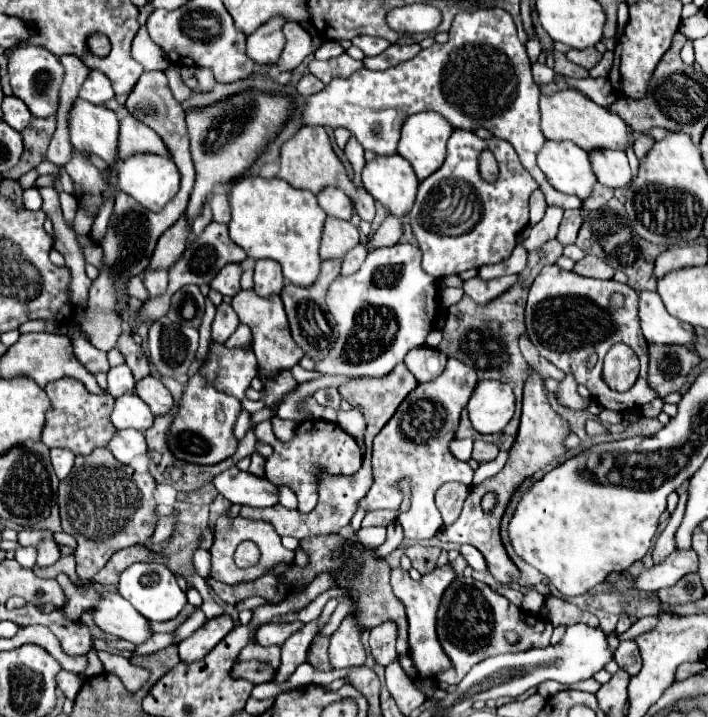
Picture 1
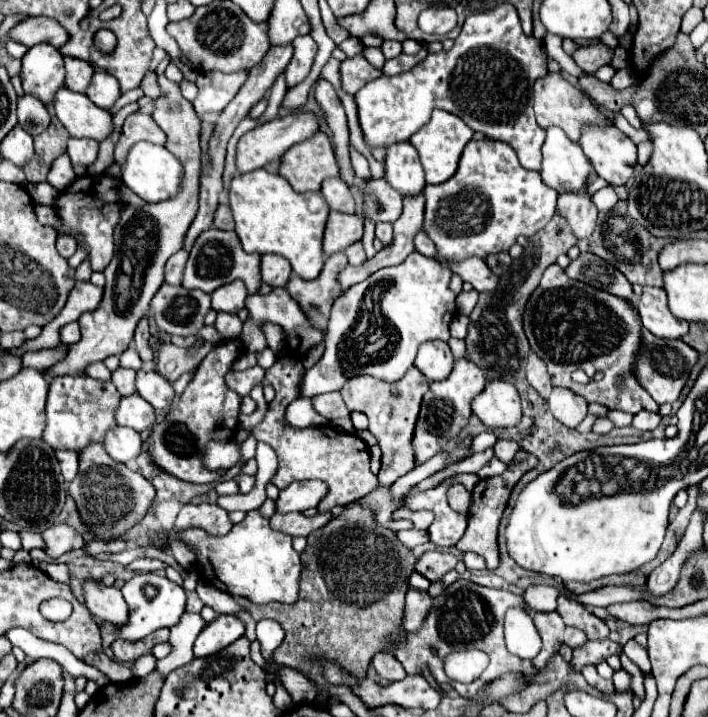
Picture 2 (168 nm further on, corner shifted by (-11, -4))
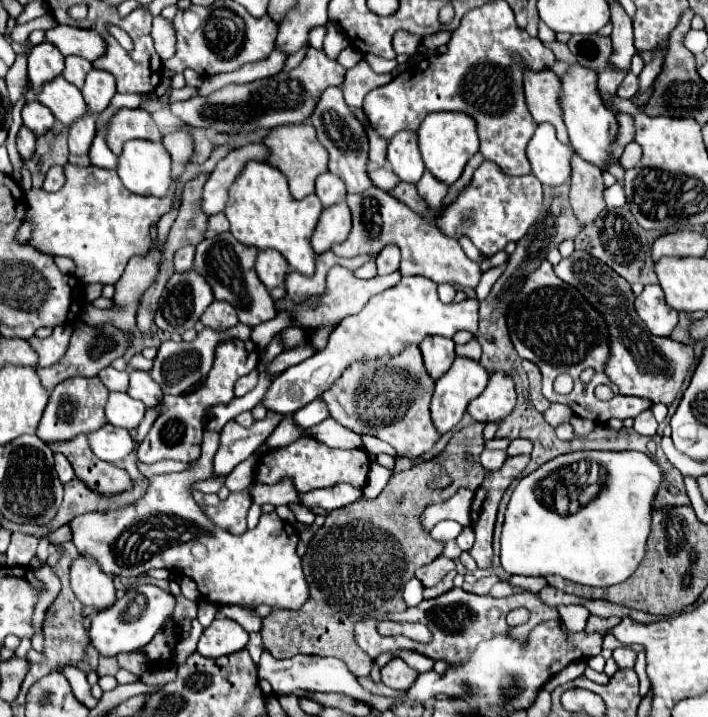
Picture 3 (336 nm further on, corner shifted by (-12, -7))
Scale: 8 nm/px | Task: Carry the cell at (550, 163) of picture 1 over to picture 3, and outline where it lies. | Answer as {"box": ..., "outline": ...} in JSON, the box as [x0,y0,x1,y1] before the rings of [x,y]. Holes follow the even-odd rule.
{"box":[528,123,572,185],"outline":[[[540,123],[528,143],[528,161],[532,173],[542,185],[562,185],[570,177],[572,147],[556,139],[556,131],[548,123]]]}

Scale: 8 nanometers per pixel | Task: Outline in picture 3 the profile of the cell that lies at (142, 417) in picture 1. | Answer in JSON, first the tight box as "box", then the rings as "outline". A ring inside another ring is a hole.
{"box":[104,393,146,431],"outline":[[[110,393],[104,411],[106,411],[108,423],[132,431],[142,421],[146,407],[142,401],[136,401],[132,397],[128,397],[126,393]]]}

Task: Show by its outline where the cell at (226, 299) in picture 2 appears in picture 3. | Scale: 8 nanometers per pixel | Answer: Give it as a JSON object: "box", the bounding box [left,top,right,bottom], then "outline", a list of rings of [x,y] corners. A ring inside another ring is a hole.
{"box":[200,301,238,331],"outline":[[[214,301],[204,311],[200,321],[204,323],[204,327],[210,327],[214,331],[226,331],[238,323],[238,317],[236,317],[236,311],[232,305],[228,305],[226,301]]]}

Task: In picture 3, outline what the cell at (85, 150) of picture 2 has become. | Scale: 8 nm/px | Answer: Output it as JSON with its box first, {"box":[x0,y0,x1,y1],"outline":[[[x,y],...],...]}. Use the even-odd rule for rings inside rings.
{"box":[68,113,96,155],"outline":[[[88,113],[88,117],[82,117],[80,121],[76,121],[76,125],[70,125],[70,137],[68,137],[70,153],[74,153],[74,155],[88,153],[94,133],[96,133],[96,127],[94,127],[92,113]]]}

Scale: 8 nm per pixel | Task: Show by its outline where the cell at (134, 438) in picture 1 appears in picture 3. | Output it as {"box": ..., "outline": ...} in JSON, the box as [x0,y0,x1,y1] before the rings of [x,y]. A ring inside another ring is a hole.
{"box":[86,423,134,463],"outline":[[[110,423],[100,427],[98,431],[88,433],[86,437],[92,453],[108,463],[120,463],[128,453],[134,451],[134,441],[128,429],[114,427]]]}

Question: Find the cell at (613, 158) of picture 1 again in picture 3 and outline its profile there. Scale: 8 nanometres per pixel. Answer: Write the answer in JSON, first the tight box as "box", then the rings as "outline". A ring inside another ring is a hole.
{"box":[560,63,616,167],"outline":[[[578,63],[568,65],[566,73],[560,77],[560,109],[562,109],[562,119],[568,129],[570,145],[572,149],[584,157],[586,161],[602,167],[602,163],[610,155],[610,143],[616,137],[616,117],[604,107],[600,93],[598,93],[598,73],[582,67]]]}

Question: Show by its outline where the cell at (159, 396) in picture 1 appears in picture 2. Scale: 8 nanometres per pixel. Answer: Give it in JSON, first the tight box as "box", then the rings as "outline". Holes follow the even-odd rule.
{"box":[137,370,173,410],"outline":[[[139,370],[137,372],[137,392],[157,410],[165,410],[173,402],[173,386],[157,372]]]}

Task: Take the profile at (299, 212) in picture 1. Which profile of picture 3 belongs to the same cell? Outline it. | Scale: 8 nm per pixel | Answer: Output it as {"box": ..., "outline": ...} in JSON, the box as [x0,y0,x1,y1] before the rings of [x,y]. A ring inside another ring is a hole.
{"box":[224,161,322,275],"outline":[[[248,161],[228,189],[224,215],[230,221],[230,233],[240,243],[254,245],[258,249],[276,249],[284,255],[294,271],[312,275],[316,253],[312,251],[310,235],[318,223],[320,211],[322,205],[316,195],[308,195],[302,201],[296,201],[290,195],[286,177],[276,167],[264,161]]]}

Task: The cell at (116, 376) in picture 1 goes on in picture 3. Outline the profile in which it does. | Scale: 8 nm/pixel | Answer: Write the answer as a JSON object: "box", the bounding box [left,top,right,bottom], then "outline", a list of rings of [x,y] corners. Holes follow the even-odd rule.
{"box":[98,367,128,391],"outline":[[[106,367],[104,371],[98,373],[98,377],[110,391],[126,391],[128,389],[128,371],[116,371],[114,367]]]}

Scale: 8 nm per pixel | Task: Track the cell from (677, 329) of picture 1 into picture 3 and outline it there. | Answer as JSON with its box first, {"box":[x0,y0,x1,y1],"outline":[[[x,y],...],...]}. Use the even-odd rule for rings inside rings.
{"box":[636,285,678,337],"outline":[[[660,285],[644,287],[644,291],[636,297],[636,311],[652,335],[670,337],[678,323],[678,311],[666,305]]]}

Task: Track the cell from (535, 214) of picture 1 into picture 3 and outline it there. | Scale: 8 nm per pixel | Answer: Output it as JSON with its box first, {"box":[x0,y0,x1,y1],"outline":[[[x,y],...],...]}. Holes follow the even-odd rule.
{"box":[570,153,606,225],"outline":[[[576,153],[572,155],[570,205],[582,225],[592,223],[606,207],[602,171]]]}

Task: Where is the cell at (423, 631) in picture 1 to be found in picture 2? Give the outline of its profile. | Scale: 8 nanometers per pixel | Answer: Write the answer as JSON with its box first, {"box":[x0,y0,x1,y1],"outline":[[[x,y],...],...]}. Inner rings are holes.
{"box":[403,590,435,630],"outline":[[[407,590],[405,596],[405,614],[403,614],[403,626],[405,630],[419,630],[423,626],[423,618],[427,618],[427,610],[435,598],[427,594],[419,594],[419,590]]]}

